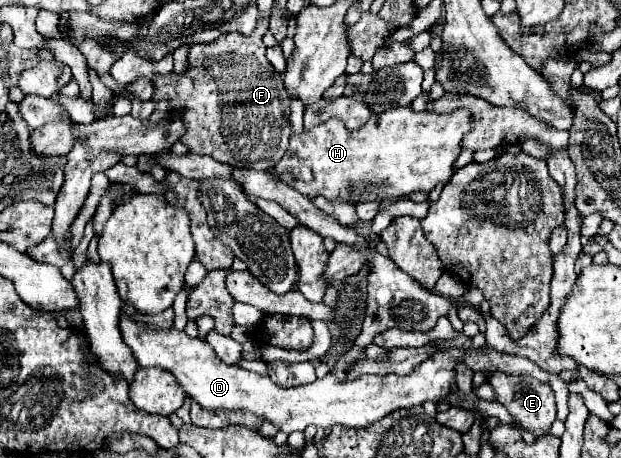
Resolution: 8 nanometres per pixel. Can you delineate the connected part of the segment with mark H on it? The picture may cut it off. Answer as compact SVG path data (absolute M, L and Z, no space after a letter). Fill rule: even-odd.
M411 107L387 109L385 113L371 115L371 119L359 129L347 129L333 117L311 131L301 135L291 135L289 149L277 163L283 183L295 187L307 197L323 195L325 199L341 201L387 201L397 197L407 197L413 191L429 193L437 183L447 183L453 175L453 165L463 151L463 137L473 129L473 119L467 109L455 109L453 113L433 113L433 111L413 111Z

